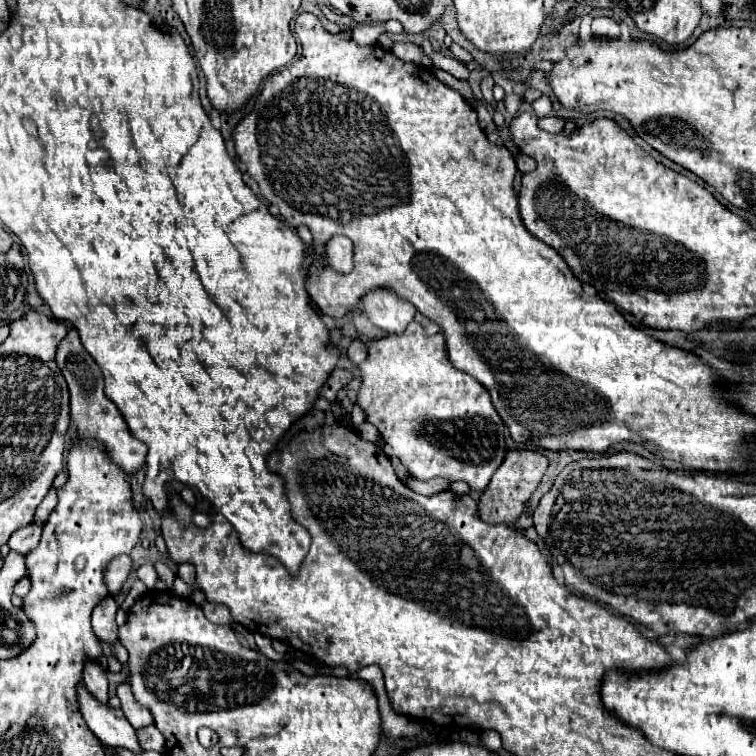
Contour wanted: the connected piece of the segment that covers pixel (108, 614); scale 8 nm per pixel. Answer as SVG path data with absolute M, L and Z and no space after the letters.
M111 596L103 598L95 606L95 610L93 610L93 632L97 634L97 638L101 638L105 642L117 640L117 622L115 622L117 608L119 606Z

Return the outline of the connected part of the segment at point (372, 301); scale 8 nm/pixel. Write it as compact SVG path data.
M371 290L361 304L375 326L393 334L401 334L417 312L411 302L399 298L393 290Z

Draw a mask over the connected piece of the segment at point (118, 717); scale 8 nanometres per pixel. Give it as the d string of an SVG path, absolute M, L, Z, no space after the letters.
M83 682L77 686L77 700L83 720L101 742L113 748L121 746L133 752L141 750L135 728L129 724L121 710L115 710L109 704L101 704L97 698L93 698L93 694L89 694Z

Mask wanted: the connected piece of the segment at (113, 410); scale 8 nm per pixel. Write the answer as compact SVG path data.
M71 328L67 332L67 336L61 340L59 348L57 348L57 364L69 384L69 392L71 392L71 418L77 426L77 434L83 440L99 440L105 450L111 454L113 462L117 462L127 474L143 468L145 464L145 456L147 456L147 446L133 438L123 414L119 412L119 408L105 396L103 392L103 376L99 366L93 362L91 354L83 348L81 340L79 340L79 332L75 328Z

